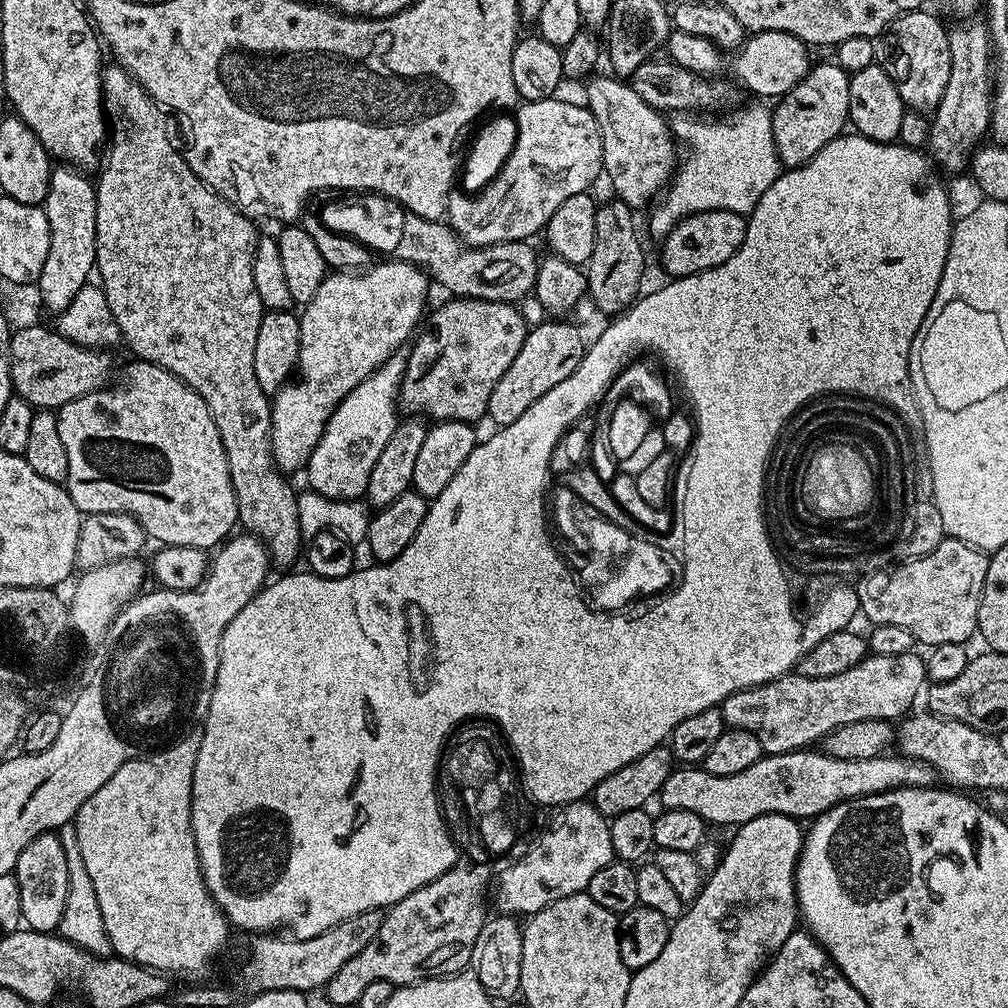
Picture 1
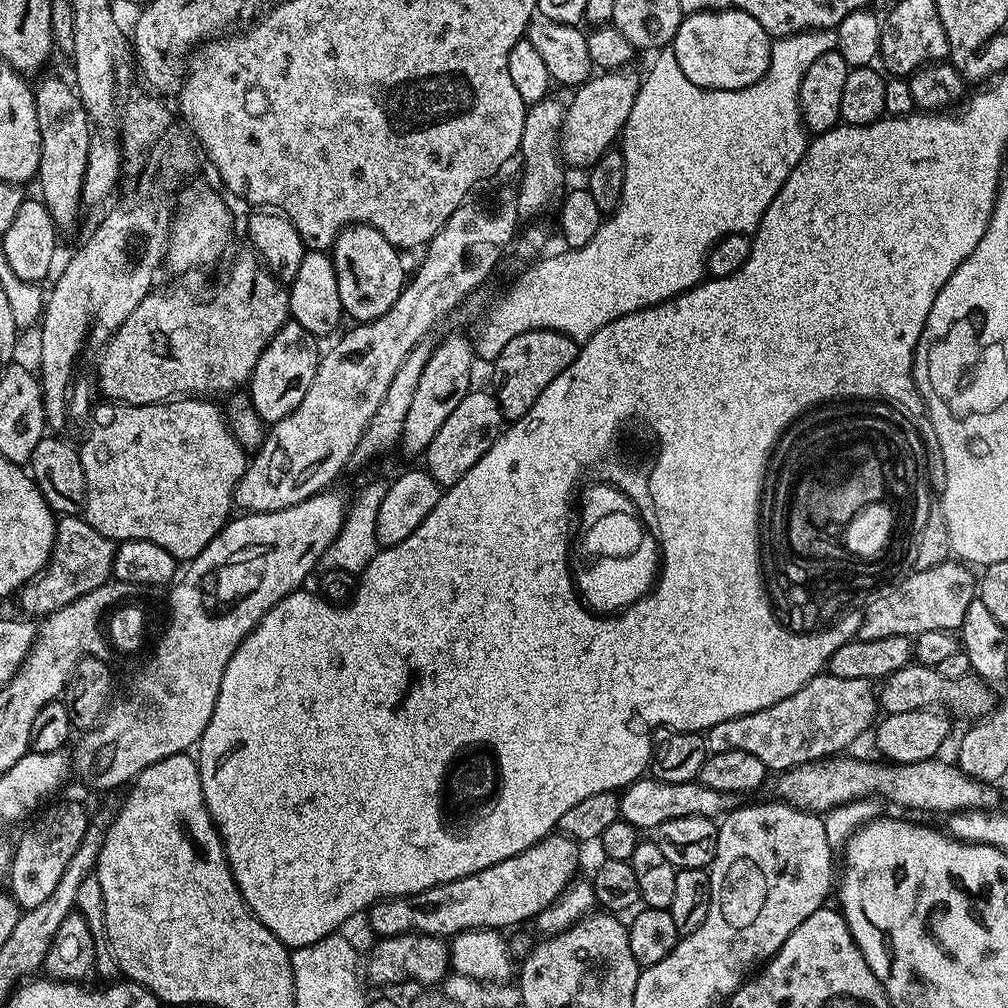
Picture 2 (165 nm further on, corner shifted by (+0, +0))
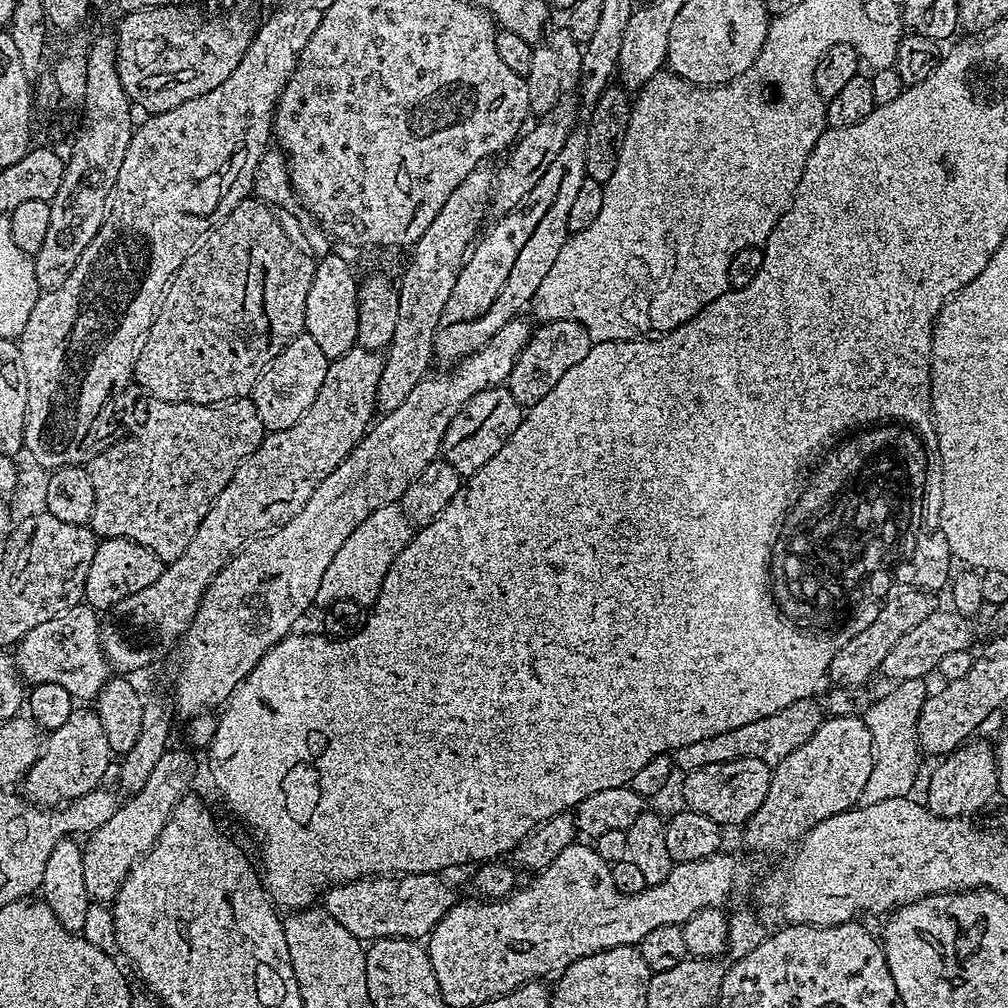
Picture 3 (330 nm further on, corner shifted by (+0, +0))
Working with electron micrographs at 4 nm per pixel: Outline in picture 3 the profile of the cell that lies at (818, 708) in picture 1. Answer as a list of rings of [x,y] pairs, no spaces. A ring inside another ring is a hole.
[[[812,698],[799,700],[786,706],[786,710],[778,710],[778,714],[770,714],[770,718],[758,718],[754,722],[746,722],[746,726],[738,726],[738,730],[726,730],[726,734],[714,734],[714,738],[702,738],[702,742],[690,742],[690,746],[677,748],[674,764],[684,774],[702,770],[702,766],[734,762],[738,758],[758,758],[758,762],[775,766],[786,758],[786,754],[794,754],[802,742],[810,742],[814,730],[818,730],[821,723],[819,703]]]

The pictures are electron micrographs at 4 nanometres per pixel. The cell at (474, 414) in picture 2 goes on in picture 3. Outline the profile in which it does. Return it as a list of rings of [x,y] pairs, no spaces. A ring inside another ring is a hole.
[[[493,386],[474,394],[474,398],[470,398],[470,402],[466,402],[466,406],[454,414],[454,422],[446,426],[440,447],[442,459],[454,466],[462,478],[472,476],[482,470],[482,466],[486,466],[486,462],[490,462],[490,458],[502,450],[502,446],[506,446],[510,434],[518,430],[521,419],[521,406],[514,402],[507,386]]]

